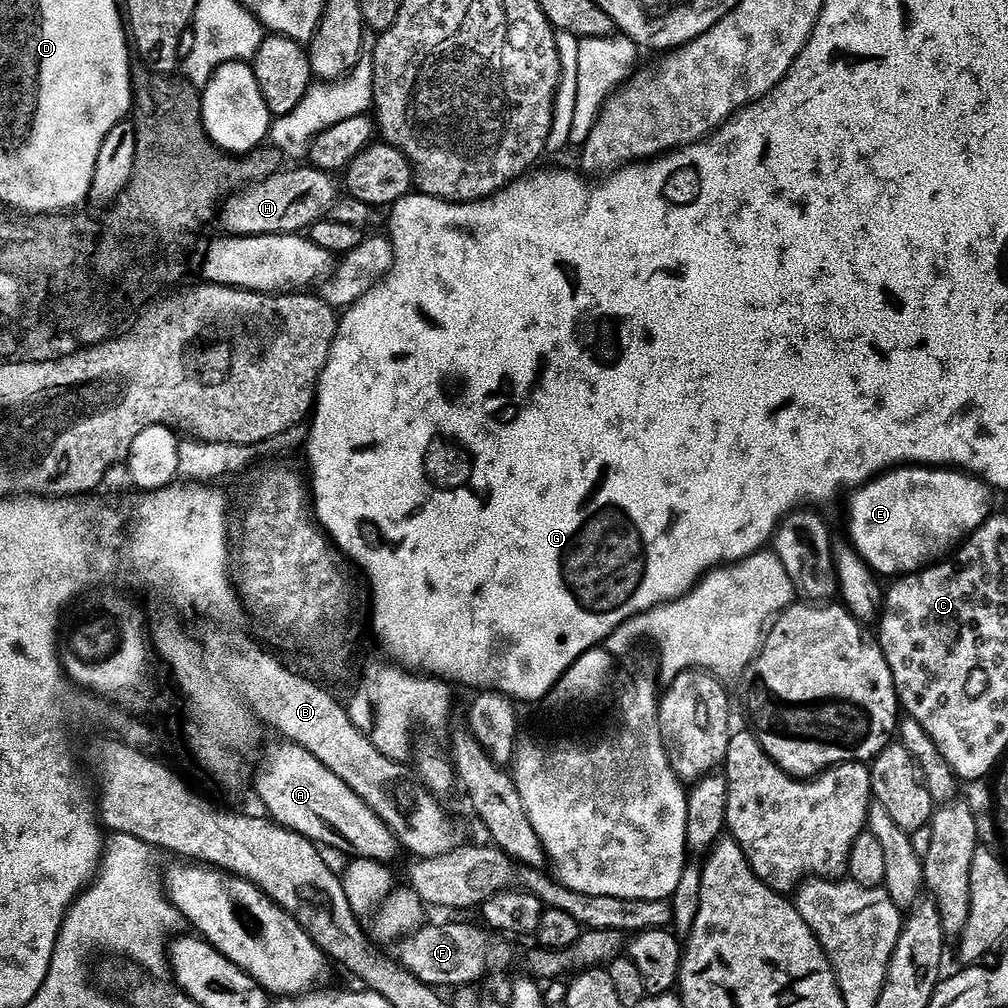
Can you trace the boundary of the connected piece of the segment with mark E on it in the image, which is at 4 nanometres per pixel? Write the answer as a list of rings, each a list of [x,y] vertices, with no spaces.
[[[901,466],[889,470],[853,495],[856,497],[852,500],[852,513],[848,516],[848,528],[852,531],[851,547],[859,552],[860,559],[868,563],[877,577],[899,578],[919,572],[943,561],[988,521],[994,512],[992,495],[994,492],[989,485],[963,470],[949,470],[944,466]]]

